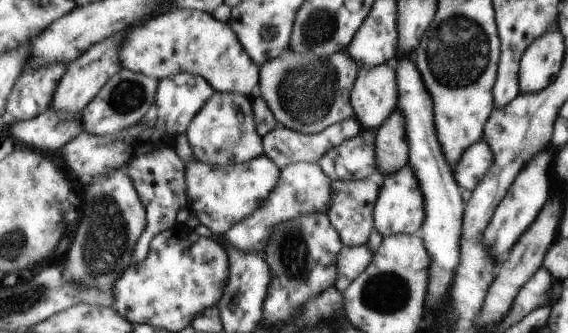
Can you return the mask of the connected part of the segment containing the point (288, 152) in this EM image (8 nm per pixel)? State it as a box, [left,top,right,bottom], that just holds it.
[262,116,363,169]

